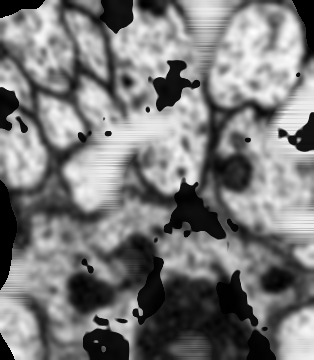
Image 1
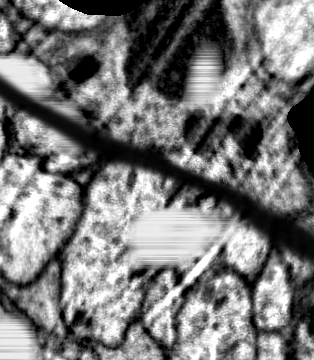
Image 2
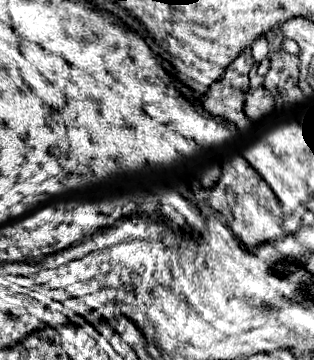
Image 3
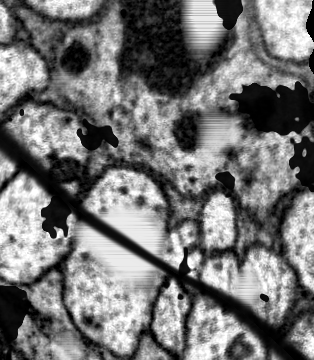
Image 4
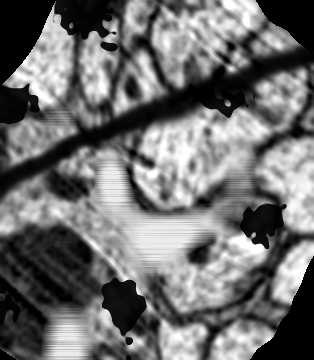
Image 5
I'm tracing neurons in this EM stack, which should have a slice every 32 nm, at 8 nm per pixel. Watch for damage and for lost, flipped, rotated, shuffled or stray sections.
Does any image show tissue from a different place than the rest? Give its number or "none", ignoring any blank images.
3

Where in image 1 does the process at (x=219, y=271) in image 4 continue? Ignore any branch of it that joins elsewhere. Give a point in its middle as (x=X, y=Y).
(x=62, y=125)

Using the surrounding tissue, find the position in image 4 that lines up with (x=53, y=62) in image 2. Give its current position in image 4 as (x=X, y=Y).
(x=51, y=56)

